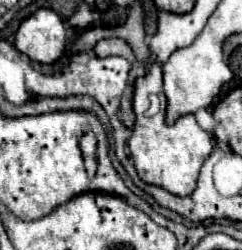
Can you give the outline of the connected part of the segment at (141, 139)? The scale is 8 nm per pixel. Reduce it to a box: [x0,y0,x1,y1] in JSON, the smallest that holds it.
[127,64,213,196]

